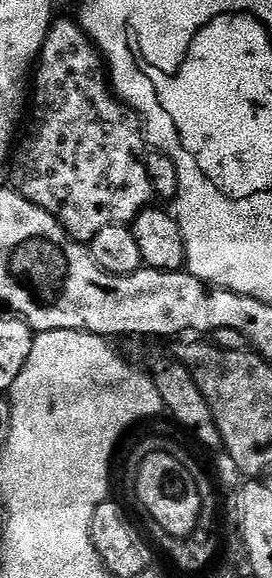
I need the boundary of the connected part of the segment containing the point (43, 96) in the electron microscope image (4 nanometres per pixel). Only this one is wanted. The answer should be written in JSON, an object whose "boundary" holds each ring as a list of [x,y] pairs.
{"boundary":[[[55,21],[51,25],[48,36],[42,45],[42,53],[39,54],[36,69],[32,74],[32,110],[34,106],[34,127],[30,130],[30,135],[26,138],[26,143],[22,146],[22,151],[18,154],[18,183],[16,189],[19,194],[23,194],[32,204],[39,206],[53,216],[60,225],[69,232],[75,242],[88,244],[100,232],[100,228],[109,226],[125,226],[133,223],[141,210],[147,209],[151,205],[150,201],[155,201],[154,185],[150,179],[150,174],[146,171],[146,163],[143,155],[147,153],[148,146],[144,141],[144,127],[141,118],[133,110],[127,108],[116,97],[109,81],[108,70],[104,65],[104,59],[98,52],[97,46],[91,42],[90,38],[83,33],[81,25],[74,22]]]}

